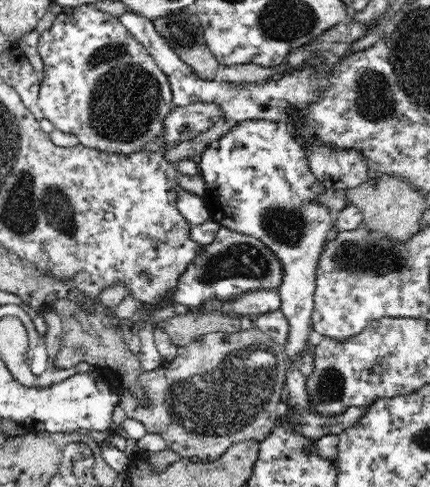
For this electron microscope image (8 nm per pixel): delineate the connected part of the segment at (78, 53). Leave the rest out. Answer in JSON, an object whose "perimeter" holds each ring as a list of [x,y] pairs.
{"perimeter":[[[93,3],[82,4],[82,6],[74,8],[64,6],[56,16],[52,26],[48,30],[40,32],[38,53],[40,53],[42,63],[44,63],[44,76],[41,79],[38,104],[45,118],[50,120],[54,128],[68,134],[74,134],[84,146],[95,148],[107,154],[126,155],[141,151],[148,142],[152,142],[154,138],[158,138],[164,132],[166,114],[170,114],[170,110],[173,108],[173,93],[169,80],[162,69],[158,67],[152,55],[144,48],[144,45],[140,44],[114,15],[98,10]]]}

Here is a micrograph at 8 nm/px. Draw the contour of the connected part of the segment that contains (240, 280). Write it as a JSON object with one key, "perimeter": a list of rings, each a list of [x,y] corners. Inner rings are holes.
{"perimeter":[[[221,226],[216,234],[216,240],[202,245],[202,252],[198,254],[194,263],[186,268],[181,280],[178,280],[174,296],[167,297],[160,305],[141,305],[136,319],[139,326],[152,325],[154,327],[156,349],[164,362],[172,361],[176,358],[178,348],[172,343],[166,330],[160,327],[165,314],[171,315],[215,299],[230,301],[242,297],[244,292],[250,292],[250,290],[265,288],[278,291],[282,284],[282,278],[284,278],[282,264],[270,247],[253,236],[240,234],[231,228]]]}

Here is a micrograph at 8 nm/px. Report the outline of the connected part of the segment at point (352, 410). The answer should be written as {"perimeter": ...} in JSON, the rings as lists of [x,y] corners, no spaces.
{"perimeter":[[[308,343],[305,351],[302,351],[296,360],[288,360],[288,374],[286,380],[286,392],[283,400],[283,405],[287,404],[287,414],[291,418],[291,422],[295,424],[294,431],[312,441],[318,441],[327,435],[340,435],[344,430],[354,426],[358,419],[367,411],[367,407],[354,406],[346,409],[346,412],[338,414],[338,416],[323,416],[313,412],[310,408],[309,396],[307,396],[306,380],[311,372],[314,372],[314,358],[313,349],[314,345]]]}

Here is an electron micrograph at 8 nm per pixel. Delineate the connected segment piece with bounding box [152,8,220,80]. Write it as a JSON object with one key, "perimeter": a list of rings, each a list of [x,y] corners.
{"perimeter":[[[182,8],[178,14],[152,20],[156,30],[171,45],[175,53],[204,80],[214,80],[220,62],[208,48],[204,29],[195,14]]]}

